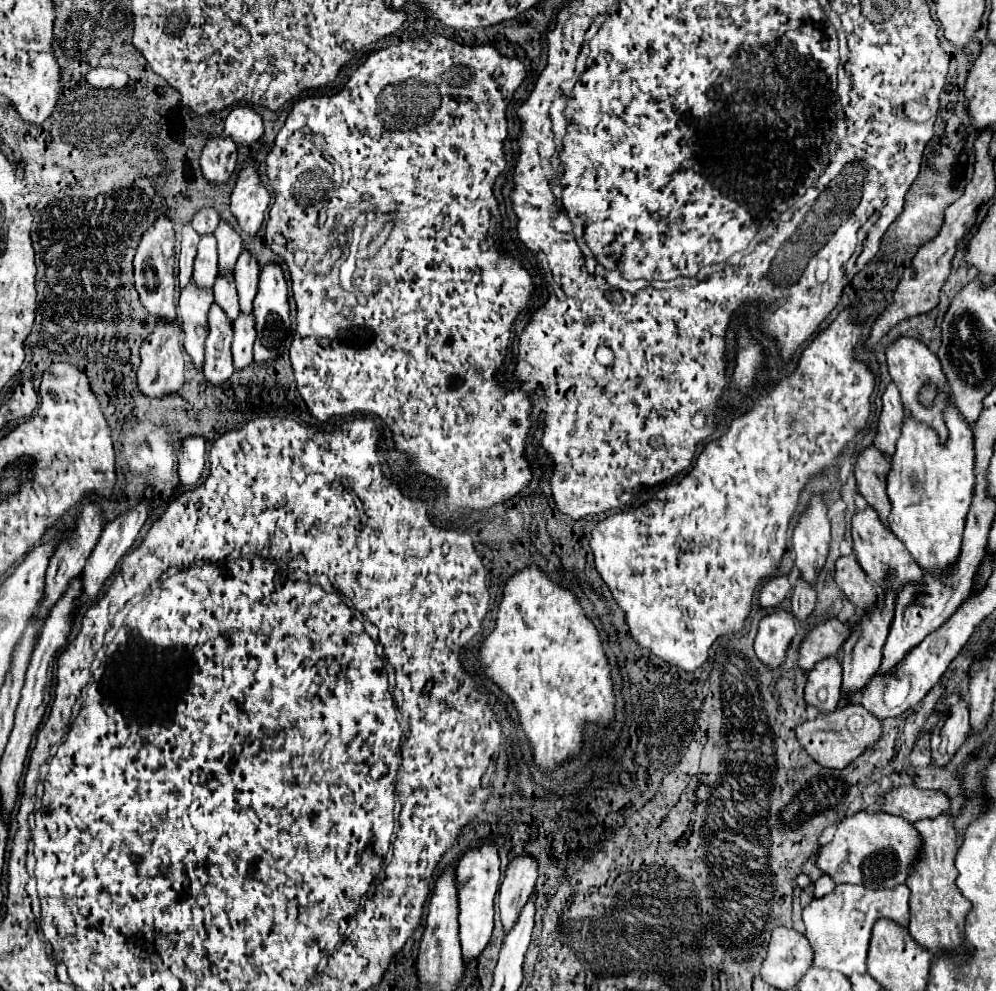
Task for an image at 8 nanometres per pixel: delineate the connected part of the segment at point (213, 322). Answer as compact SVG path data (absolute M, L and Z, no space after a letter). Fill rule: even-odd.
M214 303L210 309L210 335L206 339L206 363L204 377L210 385L218 387L230 379L234 373L232 367L232 323L222 315L222 309Z

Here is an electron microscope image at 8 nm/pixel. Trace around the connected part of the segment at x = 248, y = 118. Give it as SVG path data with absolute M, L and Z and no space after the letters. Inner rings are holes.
M236 107L226 117L224 137L230 137L236 145L254 145L264 135L262 117L252 107Z

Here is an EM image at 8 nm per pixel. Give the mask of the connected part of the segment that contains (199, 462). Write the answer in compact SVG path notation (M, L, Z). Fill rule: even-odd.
M190 437L182 443L182 449L178 453L178 475L184 487L198 485L204 471L204 451L206 445L202 437Z

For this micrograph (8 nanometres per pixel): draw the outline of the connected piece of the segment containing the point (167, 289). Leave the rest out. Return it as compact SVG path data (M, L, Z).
M156 219L148 231L142 235L138 243L138 253L134 257L134 277L136 291L140 293L140 301L148 313L156 319L166 319L172 323L176 319L174 313L174 229L168 219Z

